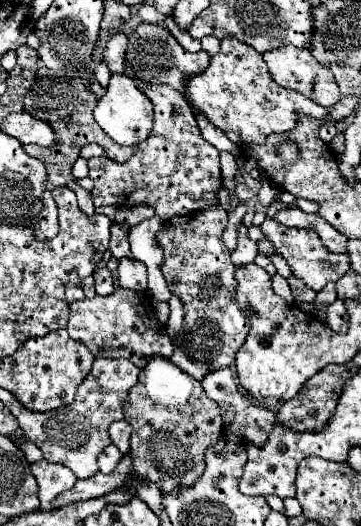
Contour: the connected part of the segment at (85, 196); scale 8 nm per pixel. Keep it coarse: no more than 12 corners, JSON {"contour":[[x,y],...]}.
{"contour":[[77,181],[67,183],[75,191],[79,209],[85,215],[93,215],[91,193],[77,185]]}

